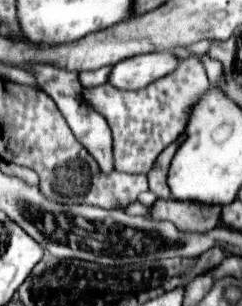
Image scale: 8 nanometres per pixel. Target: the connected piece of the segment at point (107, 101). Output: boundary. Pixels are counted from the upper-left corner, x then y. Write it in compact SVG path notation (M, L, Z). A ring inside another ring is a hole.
M192 53L188 59L182 61L182 65L162 77L160 81L150 83L144 89L126 91L118 89L110 83L98 85L92 89L86 89L86 99L94 109L98 109L110 129L114 139L114 169L124 173L148 173L156 161L156 157L178 137L186 131L190 113L194 105L210 91L210 81L206 77L204 63L196 53Z

